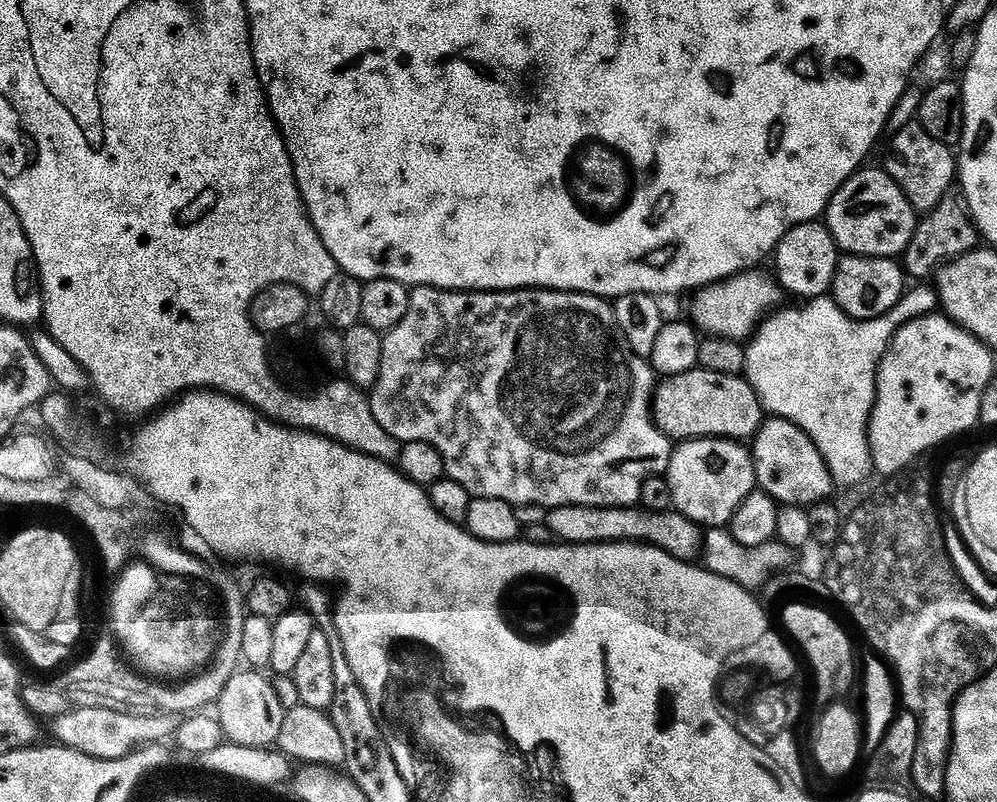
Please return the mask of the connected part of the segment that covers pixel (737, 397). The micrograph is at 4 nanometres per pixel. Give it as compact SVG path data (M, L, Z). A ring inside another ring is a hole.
M695 367L686 374L661 379L652 398L652 419L673 442L734 440L748 442L766 419L764 407L743 375L714 374Z

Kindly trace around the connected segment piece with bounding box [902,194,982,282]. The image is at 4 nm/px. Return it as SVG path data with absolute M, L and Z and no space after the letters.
M949 194L942 198L942 202L938 202L935 210L927 213L917 223L914 238L904 251L902 267L911 279L912 276L916 279L913 281L931 281L951 260L957 260L967 252L976 251L981 240L980 233L976 231L976 224L968 213L968 203L964 201L964 197L960 194Z

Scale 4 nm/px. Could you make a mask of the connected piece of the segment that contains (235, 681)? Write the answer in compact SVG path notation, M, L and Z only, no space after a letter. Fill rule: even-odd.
M260 670L238 674L226 684L220 700L215 703L214 712L227 743L240 747L271 749L282 734L286 704L280 701L279 690L264 676L267 675Z

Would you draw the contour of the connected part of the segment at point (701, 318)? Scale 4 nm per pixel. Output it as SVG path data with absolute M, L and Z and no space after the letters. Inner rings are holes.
M749 270L722 284L699 289L691 297L691 323L705 337L718 340L744 342L755 333L758 325L781 303L782 289L771 275L764 270ZM777 303L777 304L776 304ZM776 304L776 305L775 305Z

